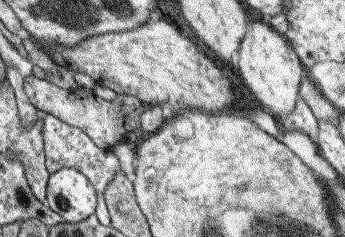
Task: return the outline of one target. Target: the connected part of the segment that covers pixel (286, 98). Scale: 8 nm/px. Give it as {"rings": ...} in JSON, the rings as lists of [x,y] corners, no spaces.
{"rings":[[[265,20],[248,21],[246,34],[238,48],[238,68],[236,69],[240,72],[240,78],[248,90],[258,98],[260,106],[277,120],[288,116],[292,112],[292,108],[296,106],[300,82],[302,82],[302,76],[307,73],[307,69],[300,62],[296,51],[291,47],[290,41]]]}

